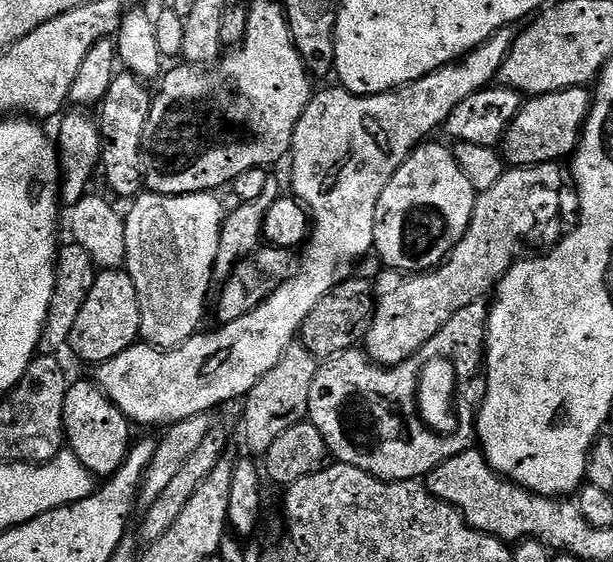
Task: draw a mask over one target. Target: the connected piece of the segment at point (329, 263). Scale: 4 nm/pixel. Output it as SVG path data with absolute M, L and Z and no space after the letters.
M509 30L497 31L486 43L481 43L475 51L469 51L466 55L462 55L453 63L444 65L440 69L436 69L432 73L428 73L424 77L420 77L416 81L412 81L408 85L398 87L394 91L387 91L384 95L354 95L347 91L341 85L333 85L327 91L311 94L310 104L304 109L304 113L300 117L300 121L294 130L292 137L292 145L290 146L290 154L288 156L288 164L290 163L290 183L294 186L292 191L293 198L301 201L308 208L308 214L312 220L312 230L308 235L308 242L305 244L304 250L300 255L300 266L290 276L287 283L282 283L273 291L256 309L252 309L244 317L240 317L231 323L223 323L217 329L219 331L210 331L193 335L188 341L184 341L180 347L172 347L169 349L159 349L150 346L145 341L139 341L134 346L124 349L124 353L120 353L116 357L112 357L112 361L104 361L97 364L95 375L92 375L93 382L97 383L98 388L105 393L113 403L120 409L120 413L124 413L131 424L138 425L143 423L146 427L158 427L169 425L171 423L179 423L188 417L196 417L213 412L213 407L218 407L221 403L230 403L233 399L238 401L245 400L250 391L260 381L260 377L264 377L264 373L268 373L268 369L273 369L276 366L276 361L280 361L280 357L284 357L284 353L288 348L295 346L296 340L299 338L302 330L302 323L308 317L308 313L312 313L312 309L316 309L316 305L322 300L326 294L332 290L337 283L342 282L351 274L350 266L359 259L365 260L367 256L374 251L374 226L376 225L376 205L380 201L380 193L384 193L384 189L388 185L388 181L392 181L392 177L396 173L396 169L400 169L400 165L404 165L404 161L409 157L411 151L419 146L423 141L429 140L430 135L434 130L441 128L445 124L446 118L452 113L452 109L456 109L456 105L460 105L460 101L468 101L468 97L472 97L472 93L482 91L484 88L491 86L498 78L498 71L502 68L502 62L506 59L506 55L510 51L512 35Z

